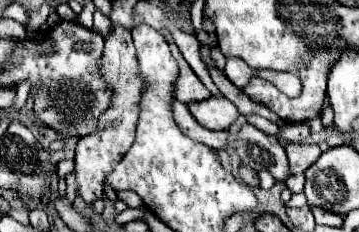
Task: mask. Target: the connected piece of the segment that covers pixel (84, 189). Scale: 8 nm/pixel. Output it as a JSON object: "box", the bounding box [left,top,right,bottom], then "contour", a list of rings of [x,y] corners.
{"box":[75,26,141,204],"contour":[[[113,26],[109,36],[105,38],[105,52],[101,58],[101,70],[105,80],[113,88],[113,104],[111,108],[99,118],[97,132],[79,140],[75,150],[75,180],[77,192],[87,202],[93,204],[95,200],[103,198],[103,180],[113,170],[113,166],[125,156],[135,140],[135,124],[137,124],[137,98],[141,92],[141,78],[137,78],[137,60],[135,48],[131,40],[131,32],[123,26]]]}

